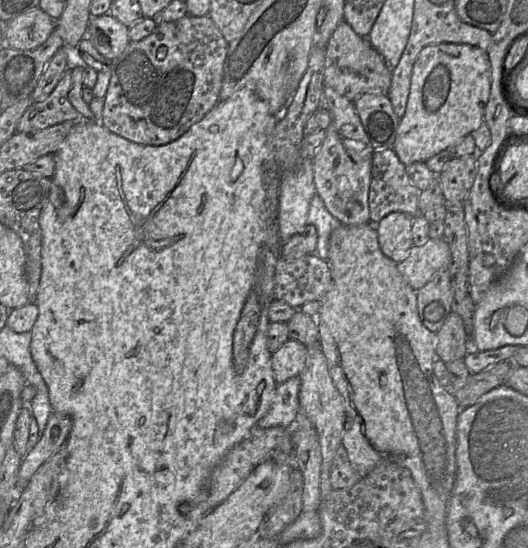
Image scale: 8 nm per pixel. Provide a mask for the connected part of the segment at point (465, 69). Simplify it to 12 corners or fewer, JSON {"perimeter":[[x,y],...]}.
{"perimeter":[[424,47],[392,146],[426,162],[484,122],[485,50]]}

